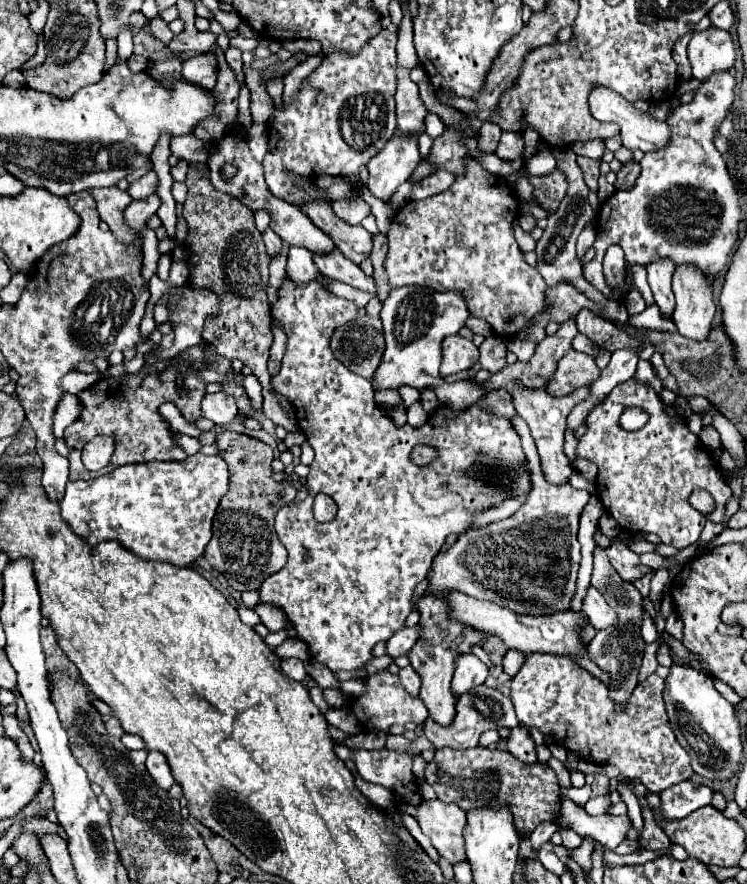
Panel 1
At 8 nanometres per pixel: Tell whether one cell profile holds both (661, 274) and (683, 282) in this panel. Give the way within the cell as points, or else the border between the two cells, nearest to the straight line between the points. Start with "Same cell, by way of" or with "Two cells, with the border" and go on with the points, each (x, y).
Two cells, with the border (670, 318), (671, 315), (673, 315), (673, 311), (675, 308), (675, 294), (672, 290), (671, 283), (673, 280), (673, 273), (675, 272), (677, 265)

